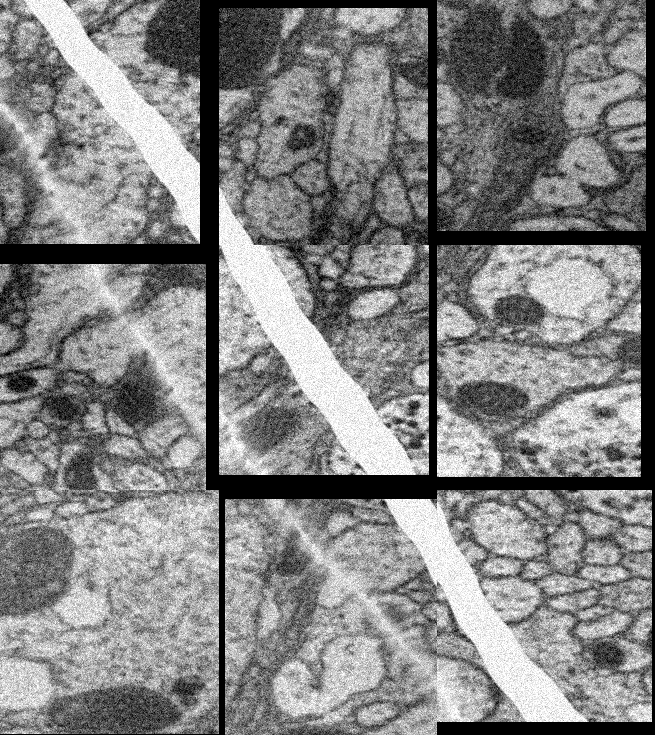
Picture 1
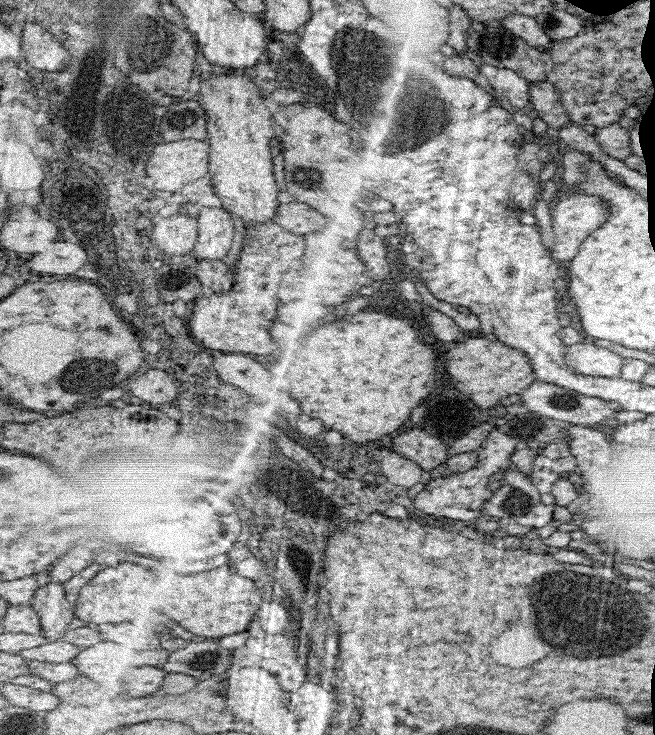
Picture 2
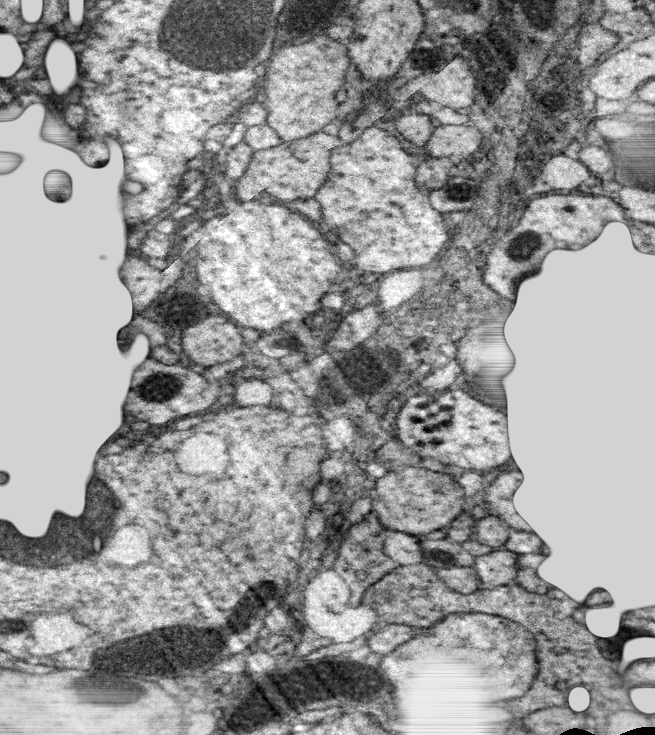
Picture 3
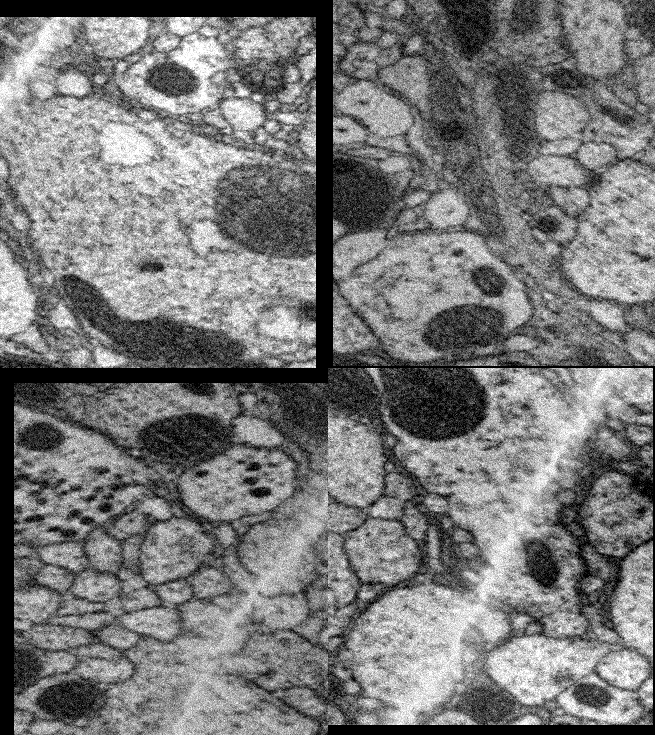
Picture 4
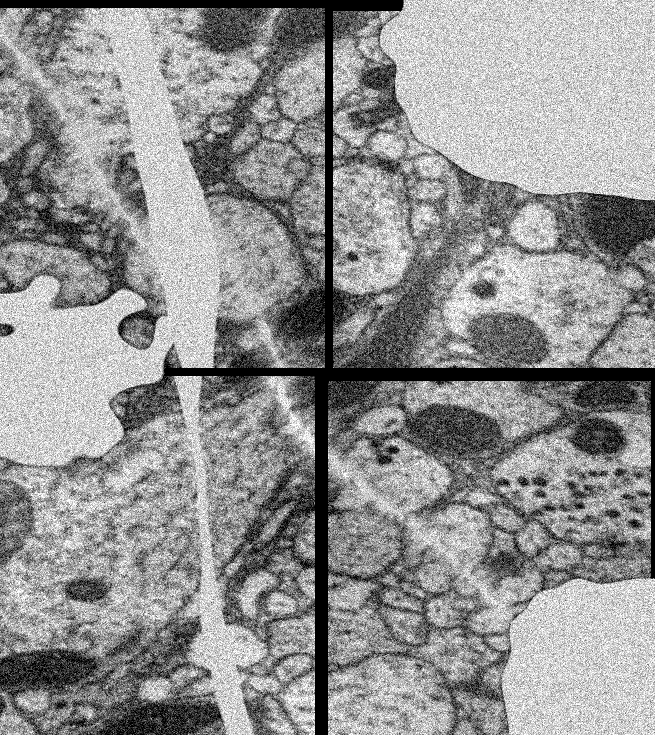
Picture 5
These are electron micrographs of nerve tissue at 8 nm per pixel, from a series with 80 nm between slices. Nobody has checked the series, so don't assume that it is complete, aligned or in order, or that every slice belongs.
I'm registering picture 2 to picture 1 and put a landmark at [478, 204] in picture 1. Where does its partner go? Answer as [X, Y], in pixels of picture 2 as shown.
[128, 269]

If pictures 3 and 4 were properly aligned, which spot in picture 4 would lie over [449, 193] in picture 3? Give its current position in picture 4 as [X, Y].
[561, 228]

